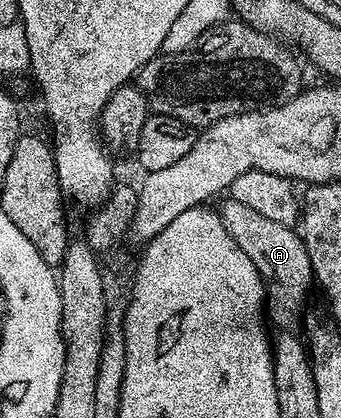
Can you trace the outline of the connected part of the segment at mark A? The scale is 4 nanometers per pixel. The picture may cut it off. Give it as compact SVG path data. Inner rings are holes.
M226 198L223 202L220 215L236 246L240 246L240 250L252 258L252 266L256 266L262 276L262 282L266 286L269 319L271 316L279 324L279 329L293 329L293 324L302 316L302 307L306 304L310 287L313 289L316 284L312 262L301 235L291 225L275 222L257 210L252 210L252 206L244 206L244 202L236 202L232 198Z

